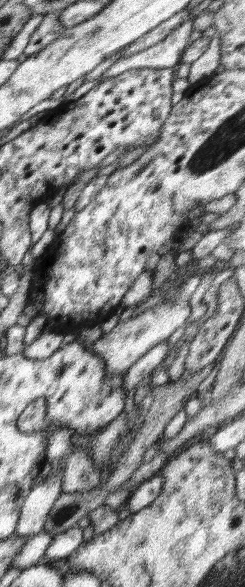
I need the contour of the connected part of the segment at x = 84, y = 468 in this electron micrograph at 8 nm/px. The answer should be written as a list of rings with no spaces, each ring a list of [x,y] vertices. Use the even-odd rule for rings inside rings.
[[[78,450],[69,458],[63,469],[62,492],[84,493],[100,484],[101,472],[92,463],[89,451]]]

